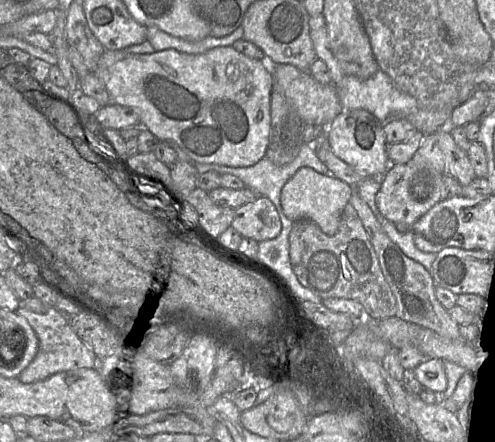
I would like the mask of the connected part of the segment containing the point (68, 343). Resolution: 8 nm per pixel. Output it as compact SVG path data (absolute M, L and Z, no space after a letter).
M20 306L16 313L27 320L39 340L36 356L18 376L20 382L30 384L59 372L97 367L98 359L72 329L69 323L70 317L62 315L55 307L48 307L45 313L35 313Z

